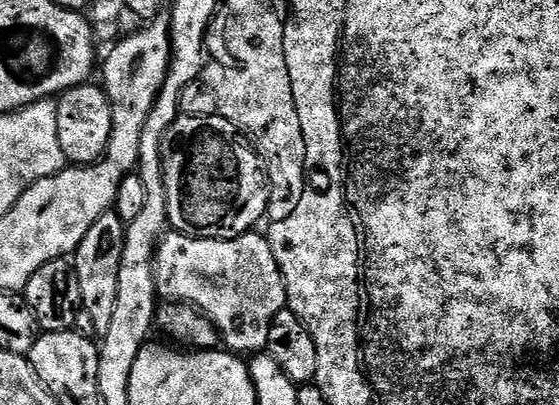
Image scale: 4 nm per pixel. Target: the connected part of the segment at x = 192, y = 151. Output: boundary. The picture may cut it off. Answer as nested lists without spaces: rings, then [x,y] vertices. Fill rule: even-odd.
[[[178,116],[161,143],[169,228],[193,240],[234,240],[252,232],[269,211],[267,172],[254,145],[222,116]]]

